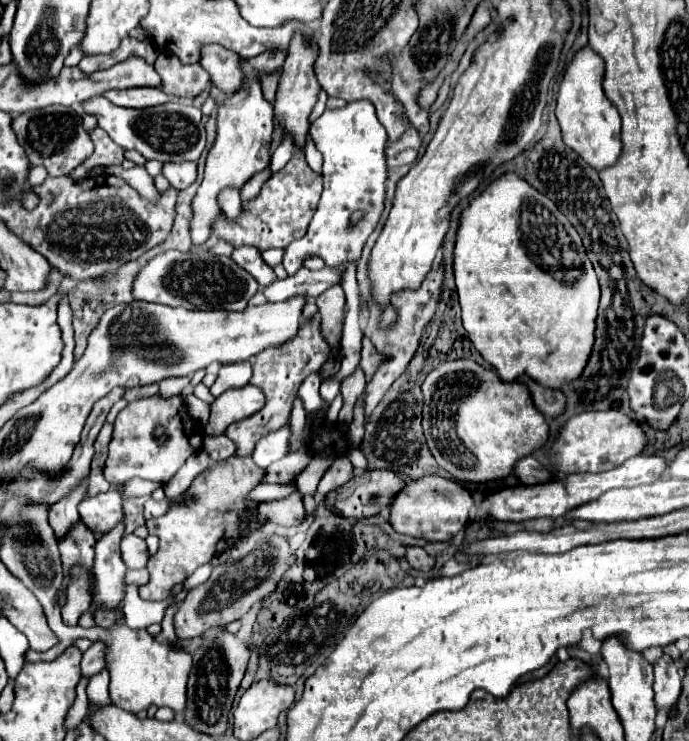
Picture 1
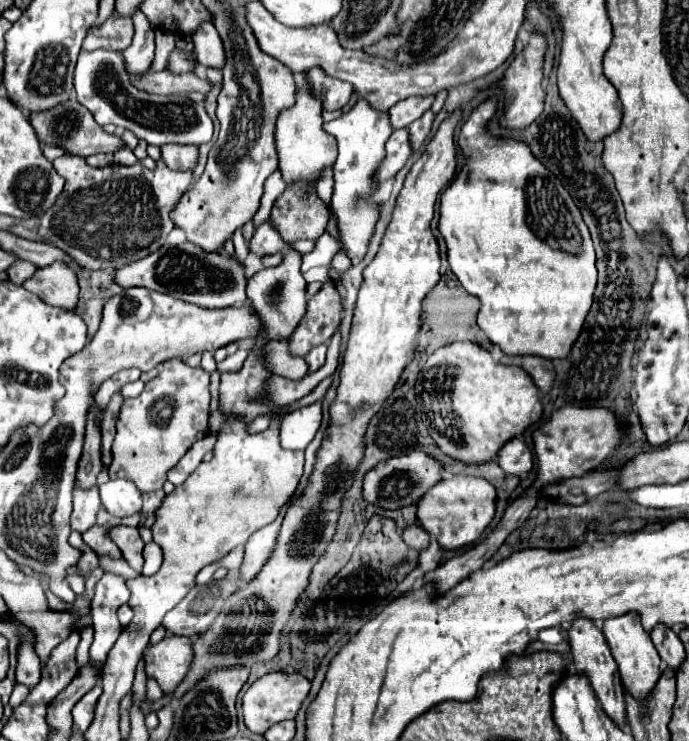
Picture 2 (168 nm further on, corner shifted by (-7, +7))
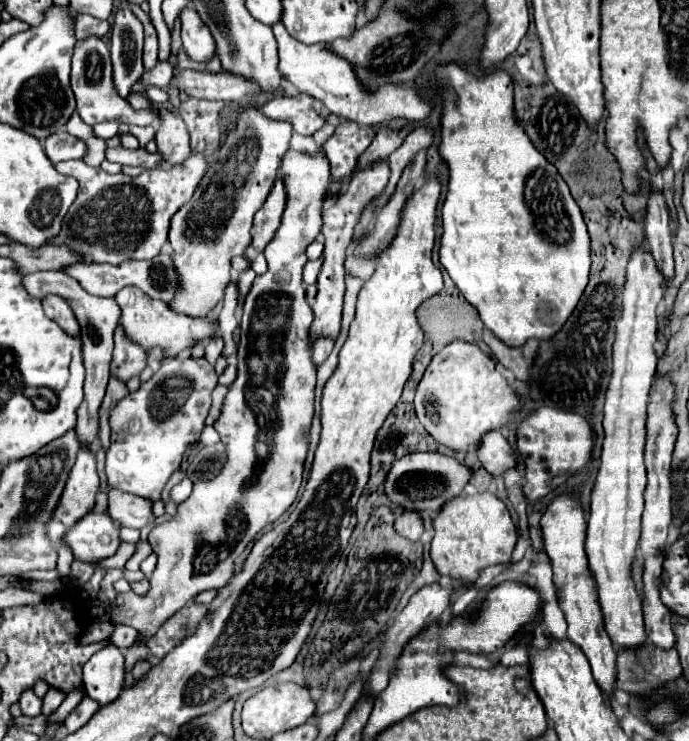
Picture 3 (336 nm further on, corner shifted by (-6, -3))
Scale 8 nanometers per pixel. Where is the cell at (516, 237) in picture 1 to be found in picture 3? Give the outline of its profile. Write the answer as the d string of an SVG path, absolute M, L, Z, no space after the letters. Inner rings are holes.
M449 64L449 66L441 68L441 72L451 76L451 86L457 92L457 106L445 108L443 118L441 118L443 132L441 132L439 152L449 166L449 190L447 190L447 198L445 198L443 212L441 212L443 214L443 236L441 236L441 246L439 246L439 262L449 272L451 280L455 282L459 292L465 296L465 300L471 302L479 310L479 316L481 316L485 328L489 328L507 346L515 346L515 348L523 346L529 338L537 338L537 340L553 338L553 334L557 334L557 330L561 330L561 326L565 326L565 318L569 318L569 314L573 314L573 310L577 308L577 302L589 282L591 248L589 248L589 234L587 234L587 226L583 222L581 210L575 204L575 200L571 198L569 188L567 188L565 180L559 176L557 168L553 164L549 164L533 148L533 144L529 142L529 138L523 132L523 126L517 124L515 114L513 114L513 82L505 72L473 76L473 74L467 74L457 64Z

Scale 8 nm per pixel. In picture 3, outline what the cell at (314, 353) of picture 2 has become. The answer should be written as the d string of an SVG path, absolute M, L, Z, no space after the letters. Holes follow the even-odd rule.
M319 338L319 342L315 342L313 354L311 354L313 364L315 364L315 366L321 366L321 364L327 360L327 356L331 354L331 350L333 350L333 342L327 340L327 338Z

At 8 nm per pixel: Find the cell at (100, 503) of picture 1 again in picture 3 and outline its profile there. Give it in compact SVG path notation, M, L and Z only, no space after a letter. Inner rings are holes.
M109 490L107 498L107 512L113 520L117 520L121 526L129 528L143 528L149 522L153 522L151 514L151 502L147 498L127 494L121 490Z

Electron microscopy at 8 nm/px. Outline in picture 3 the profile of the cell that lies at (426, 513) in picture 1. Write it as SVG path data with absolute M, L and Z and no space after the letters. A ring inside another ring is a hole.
M491 492L465 494L445 502L441 512L433 518L435 538L431 544L431 560L439 574L475 582L479 572L487 566L511 562L517 542L517 530L505 504Z

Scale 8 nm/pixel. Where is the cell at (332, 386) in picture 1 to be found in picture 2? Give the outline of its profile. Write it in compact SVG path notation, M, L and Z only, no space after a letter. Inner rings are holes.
M320 402L302 406L302 408L290 412L282 420L282 428L280 428L282 448L304 450L316 436L318 428L320 428L320 420L322 420L322 404Z

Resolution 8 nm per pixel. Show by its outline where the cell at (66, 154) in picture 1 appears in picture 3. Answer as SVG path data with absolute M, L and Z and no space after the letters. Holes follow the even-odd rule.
M121 144L117 148L107 148L105 158L109 162L117 162L121 166L141 166L141 168L153 168L163 162L161 154L149 154L147 150L127 150Z

